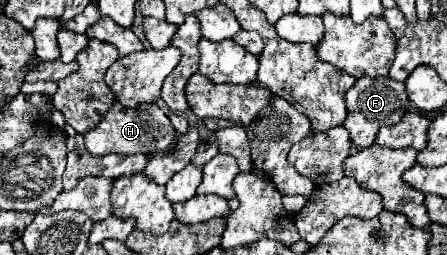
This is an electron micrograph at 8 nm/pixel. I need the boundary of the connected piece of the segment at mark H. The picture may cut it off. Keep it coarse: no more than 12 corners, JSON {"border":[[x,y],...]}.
{"border":[[118,100],[84,134],[92,156],[146,154],[176,136],[156,104]]}

